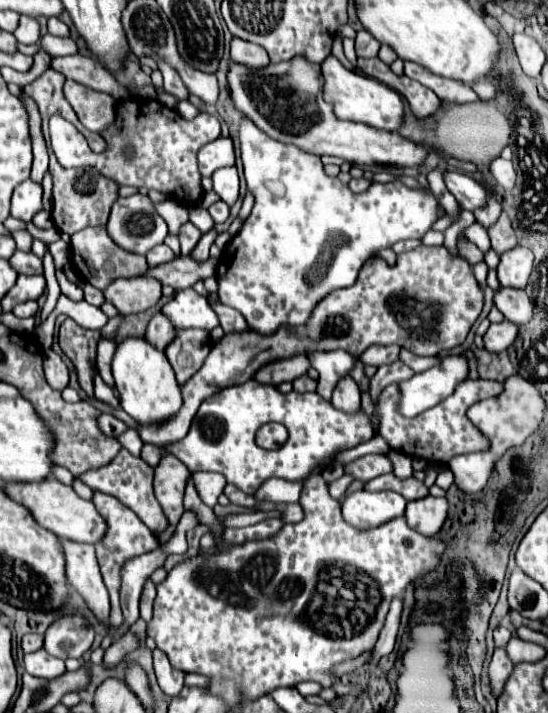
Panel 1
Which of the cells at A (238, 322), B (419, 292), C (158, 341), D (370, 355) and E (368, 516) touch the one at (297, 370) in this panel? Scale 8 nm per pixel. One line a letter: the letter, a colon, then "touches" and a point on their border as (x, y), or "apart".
A: apart
B: touches (278, 360)
C: apart
D: apart
E: apart

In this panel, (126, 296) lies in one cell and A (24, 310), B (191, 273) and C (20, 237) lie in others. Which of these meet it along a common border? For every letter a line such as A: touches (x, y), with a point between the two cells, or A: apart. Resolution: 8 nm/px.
A: apart
B: touches (154, 278)
C: apart

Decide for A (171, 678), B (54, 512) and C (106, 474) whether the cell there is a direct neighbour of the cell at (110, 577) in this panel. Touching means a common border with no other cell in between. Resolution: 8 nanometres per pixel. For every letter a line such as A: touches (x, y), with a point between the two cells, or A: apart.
A: apart
B: touches (102, 519)
C: touches (127, 508)

